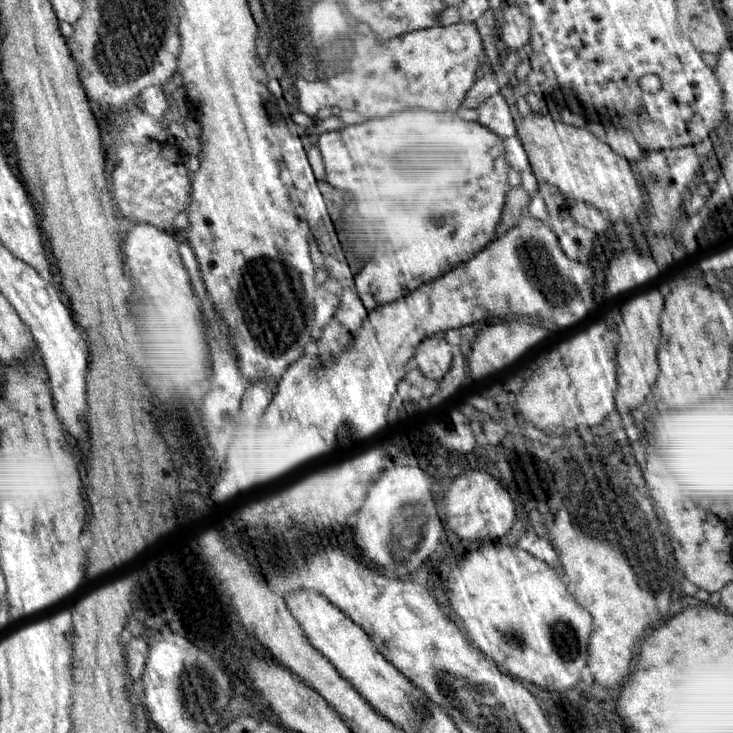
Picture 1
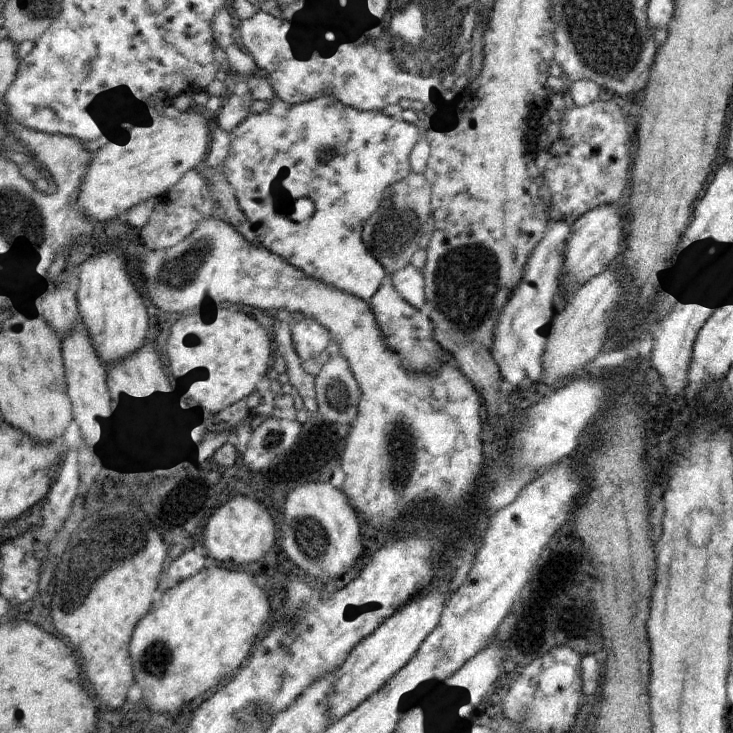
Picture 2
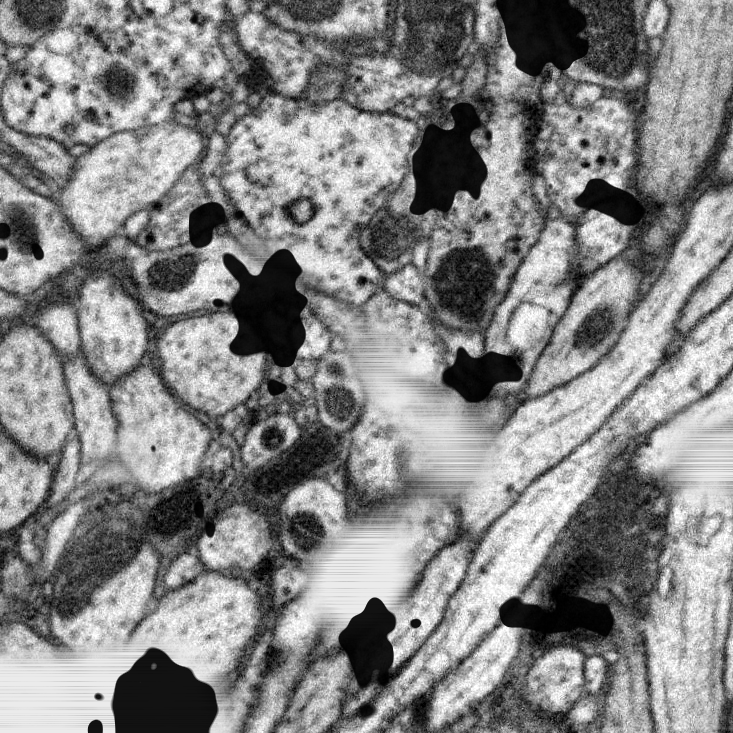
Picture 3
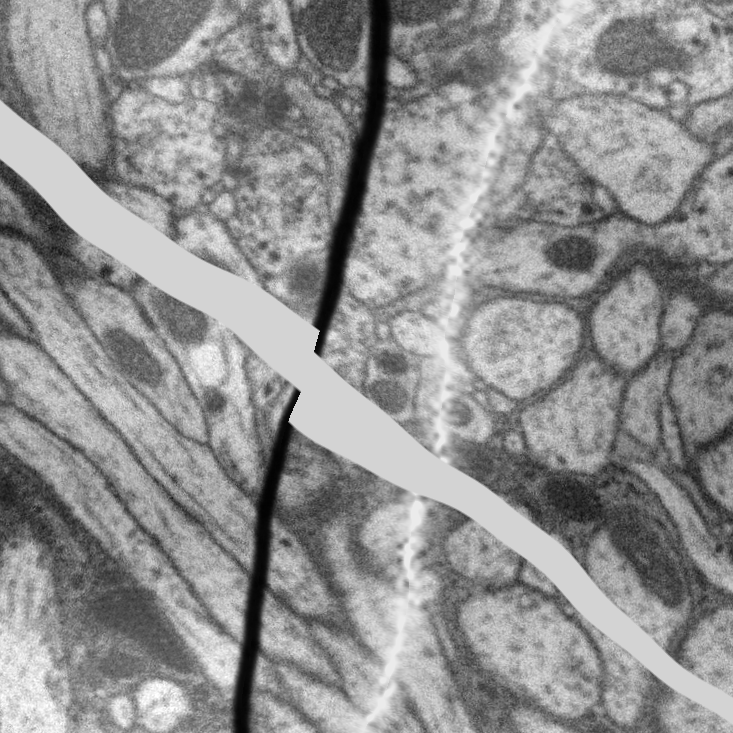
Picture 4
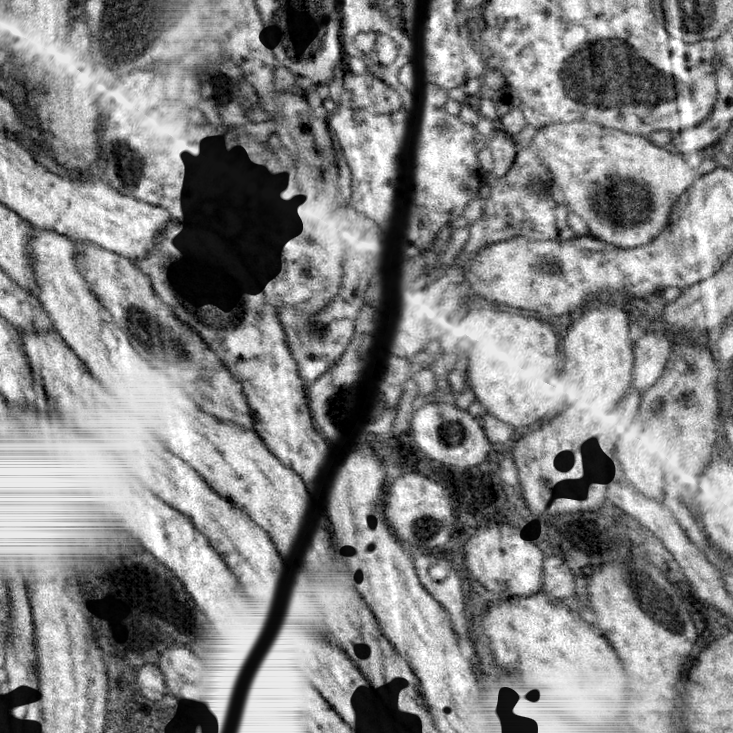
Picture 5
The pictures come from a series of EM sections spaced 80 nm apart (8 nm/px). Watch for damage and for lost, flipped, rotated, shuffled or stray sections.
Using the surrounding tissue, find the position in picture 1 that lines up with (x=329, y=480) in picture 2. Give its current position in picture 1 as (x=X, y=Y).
(x=390, y=457)

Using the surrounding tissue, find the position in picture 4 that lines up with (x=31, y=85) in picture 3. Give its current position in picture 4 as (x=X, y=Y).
(x=716, y=49)

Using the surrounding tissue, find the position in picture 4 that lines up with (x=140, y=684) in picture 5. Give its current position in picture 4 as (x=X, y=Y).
(x=101, y=713)

